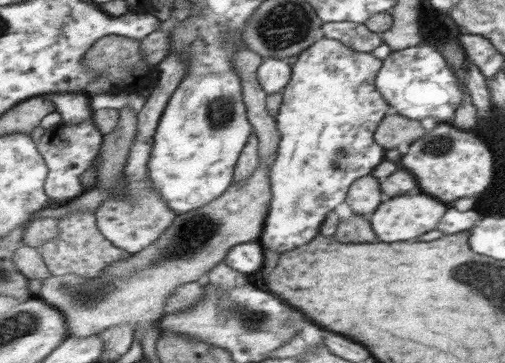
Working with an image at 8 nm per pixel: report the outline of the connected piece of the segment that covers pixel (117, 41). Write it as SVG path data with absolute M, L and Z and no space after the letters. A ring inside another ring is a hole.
M108 35L98 39L92 49L86 54L84 64L98 71L96 81L88 87L87 96L101 95L101 93L131 92L140 93L153 86L156 88L160 80L160 65L151 65L142 54L141 39L133 39L123 35Z

